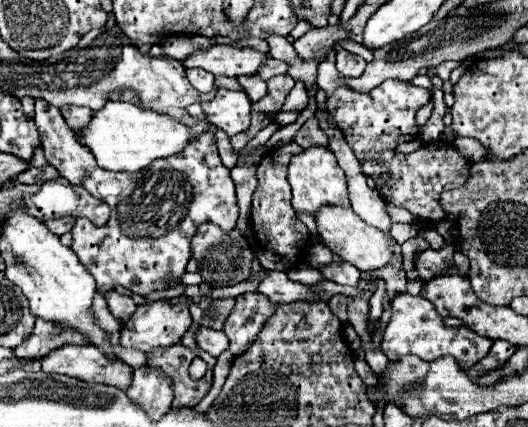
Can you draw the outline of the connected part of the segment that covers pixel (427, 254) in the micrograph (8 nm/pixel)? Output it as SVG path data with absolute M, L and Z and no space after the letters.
M446 244L442 250L428 248L422 254L418 254L418 258L414 260L414 268L418 270L420 280L428 282L436 274L446 272L448 266L450 266L450 262L452 262L452 252L454 252L454 248L450 244Z

